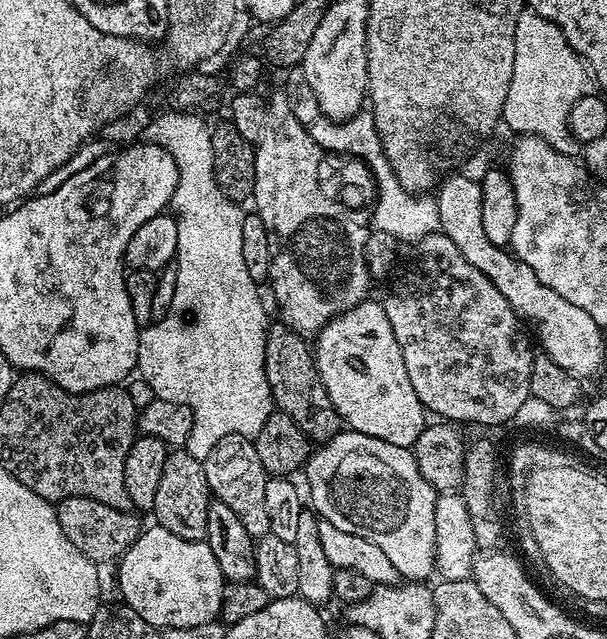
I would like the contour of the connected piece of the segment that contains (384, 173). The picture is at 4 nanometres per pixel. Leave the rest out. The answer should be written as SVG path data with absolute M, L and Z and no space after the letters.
M358 112L345 121L332 121L329 117L321 115L313 125L308 126L308 130L314 143L318 143L318 147L327 149L329 153L342 153L357 158L367 165L376 181L376 206L371 209L371 228L375 232L384 233L400 243L418 243L426 235L437 232L432 225L432 208L436 206L435 196L408 193L402 187L402 183L398 183L384 154L380 133L376 129L376 121L372 118L371 112Z

